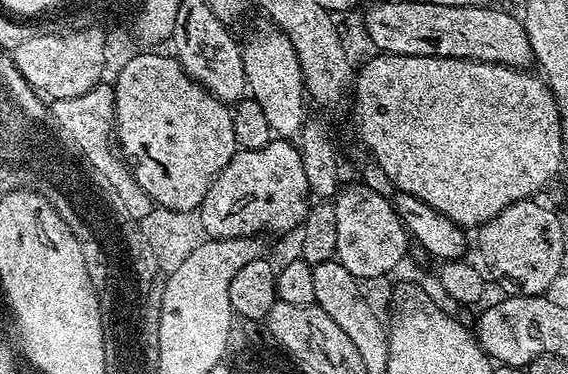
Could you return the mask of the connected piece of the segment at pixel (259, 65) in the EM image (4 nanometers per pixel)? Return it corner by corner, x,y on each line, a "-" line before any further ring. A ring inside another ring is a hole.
272,35
257,36
247,46
244,45
242,51
247,84
252,99
261,106
272,133
280,139
293,140
302,133
309,114
305,106
306,86
292,42
283,35

